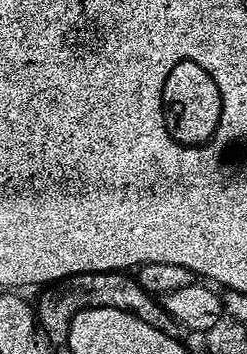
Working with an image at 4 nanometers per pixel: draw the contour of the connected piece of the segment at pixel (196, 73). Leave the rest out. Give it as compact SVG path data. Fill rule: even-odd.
M179 62L170 72L170 76L166 76L160 87L160 104L164 126L174 141L183 146L204 145L220 123L222 98L218 92L218 84L214 84L206 68L193 62Z

